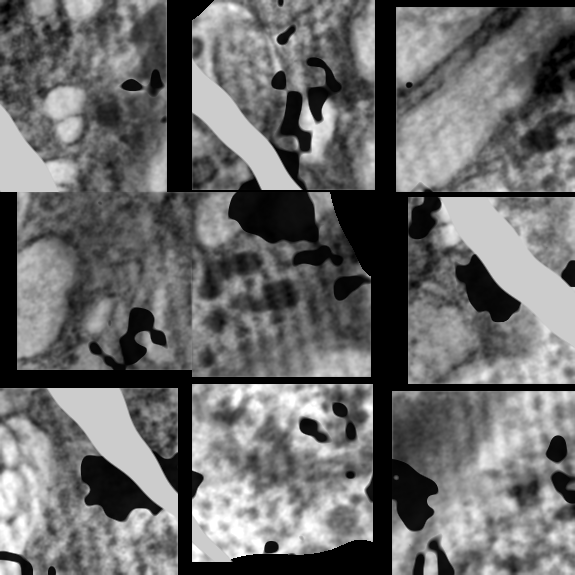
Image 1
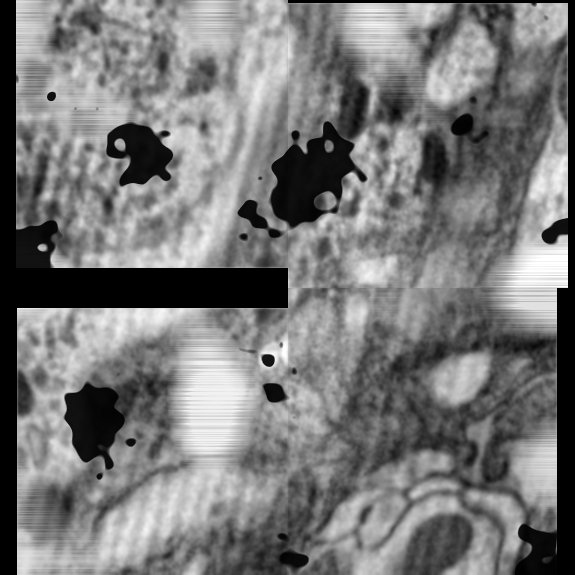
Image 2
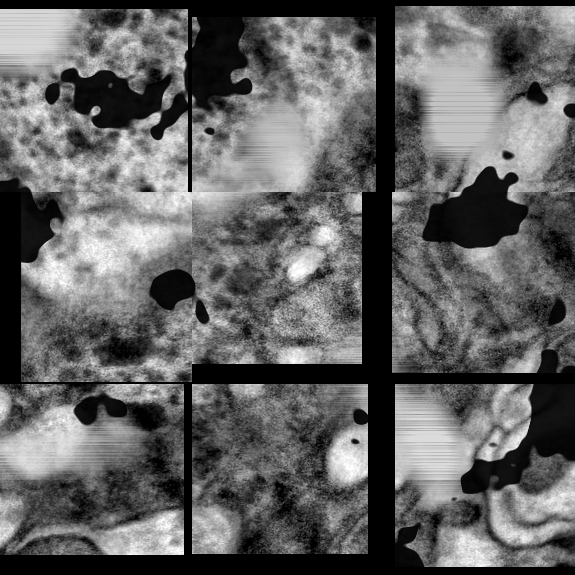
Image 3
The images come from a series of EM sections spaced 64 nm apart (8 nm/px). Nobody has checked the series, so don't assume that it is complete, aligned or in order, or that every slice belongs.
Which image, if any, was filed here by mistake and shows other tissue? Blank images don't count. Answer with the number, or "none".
none

